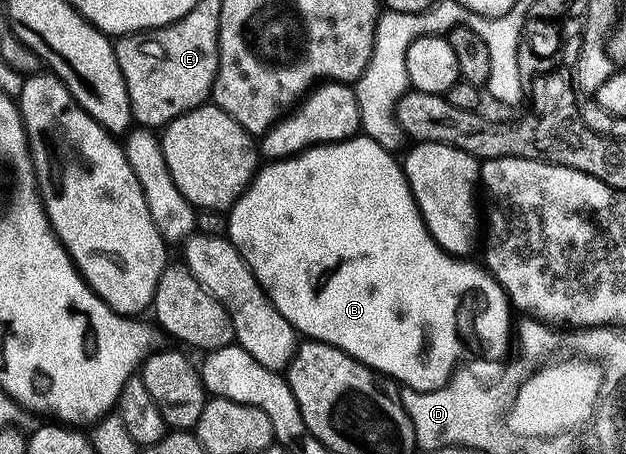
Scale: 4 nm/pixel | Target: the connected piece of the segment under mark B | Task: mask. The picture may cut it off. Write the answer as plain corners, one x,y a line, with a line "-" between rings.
353,136
343,142
311,145
293,157
269,161
264,164
268,166
261,165
257,169
252,181
248,183
248,189
227,211
226,237
234,244
234,248
238,248
238,252
246,260
250,272
254,272
258,284
264,289
274,308
278,308
282,317
305,339
337,346
339,350
345,350
350,357
357,358
377,374
395,380
401,387
415,390
418,386
434,386
440,390
448,385
454,374
452,369
458,366
458,360
452,356
452,346
461,346
457,342
452,342
452,326
440,326
440,322
452,322
452,318
473,318
478,320
476,330
480,330
483,322
488,322
488,330
492,330
496,323
511,323
513,311
510,309
508,295
487,269
479,265
476,267
472,260
461,260
459,257
451,256
428,233
428,227
425,226
412,197
403,165
396,157
393,151
382,148
373,138

